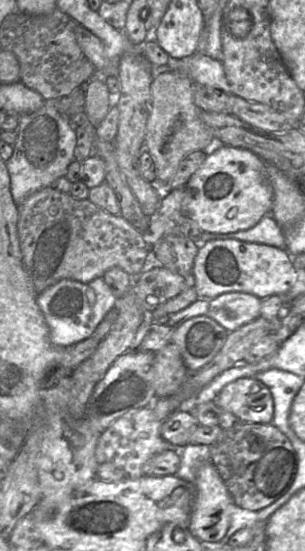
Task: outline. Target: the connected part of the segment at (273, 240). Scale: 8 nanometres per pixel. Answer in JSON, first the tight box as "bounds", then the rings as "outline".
{"bounds":[195,213,286,249],"outline":[[[271,213],[265,215],[254,227],[248,230],[227,234],[202,233],[195,242],[200,248],[208,241],[227,239],[237,239],[286,249],[284,230],[277,224]]]}

